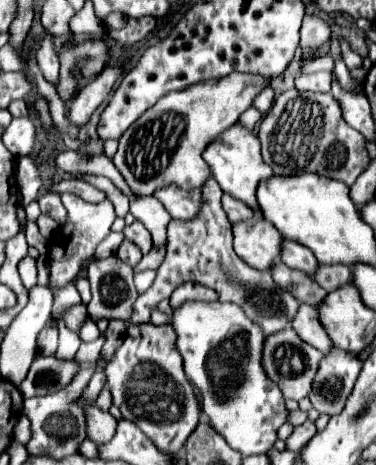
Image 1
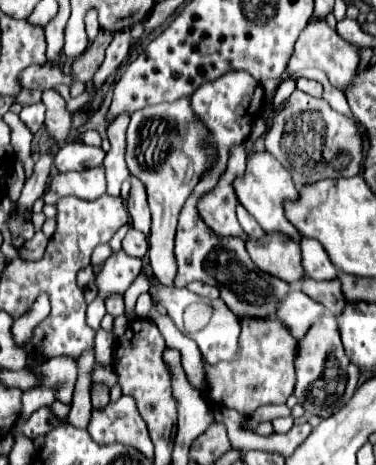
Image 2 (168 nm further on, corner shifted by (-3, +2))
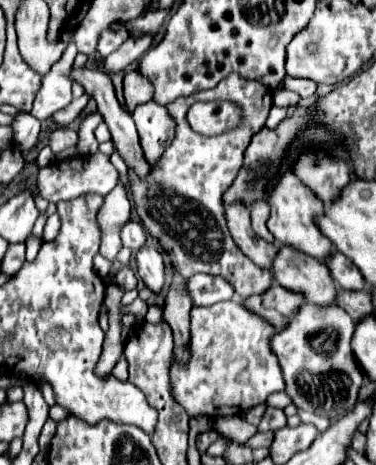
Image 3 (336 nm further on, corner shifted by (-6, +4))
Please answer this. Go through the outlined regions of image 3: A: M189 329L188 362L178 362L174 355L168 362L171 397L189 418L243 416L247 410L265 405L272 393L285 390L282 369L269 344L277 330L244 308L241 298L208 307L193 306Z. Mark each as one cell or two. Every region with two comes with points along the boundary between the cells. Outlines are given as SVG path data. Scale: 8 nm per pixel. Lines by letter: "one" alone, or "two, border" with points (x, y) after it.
A: one

